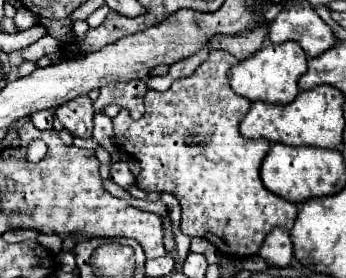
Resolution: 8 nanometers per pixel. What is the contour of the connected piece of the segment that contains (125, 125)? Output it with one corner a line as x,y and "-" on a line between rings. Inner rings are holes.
210,51
210,57
196,69
192,77
174,81
164,93
148,91
144,95
146,113
138,121
134,121
126,109
112,119
116,145
140,163
136,185
146,193
156,191
174,195
182,207
182,233
208,240
220,251
220,255
228,259
256,255
266,233
270,233
274,227
290,231
298,215
298,207
294,203
276,197
262,185
260,165
270,149
270,141
246,141
238,131
240,121
250,109
250,101
236,95
228,83
228,69
232,69
236,63
238,59
226,51

